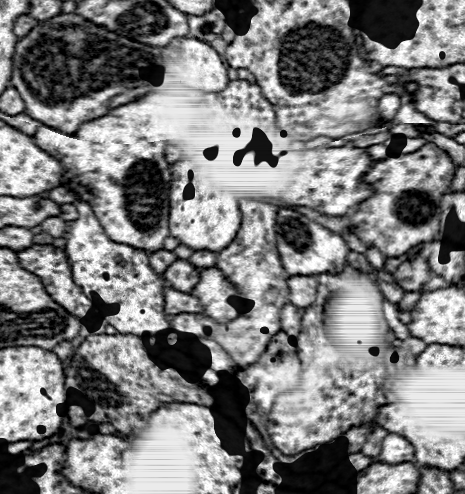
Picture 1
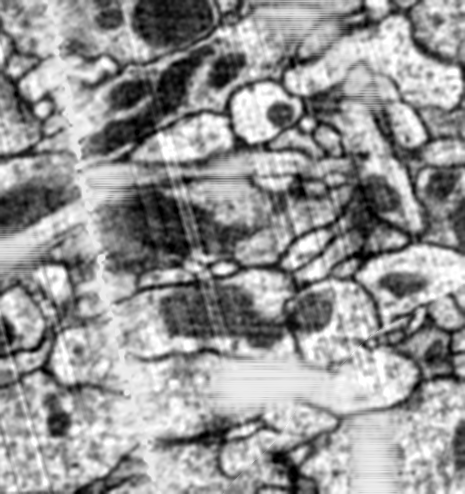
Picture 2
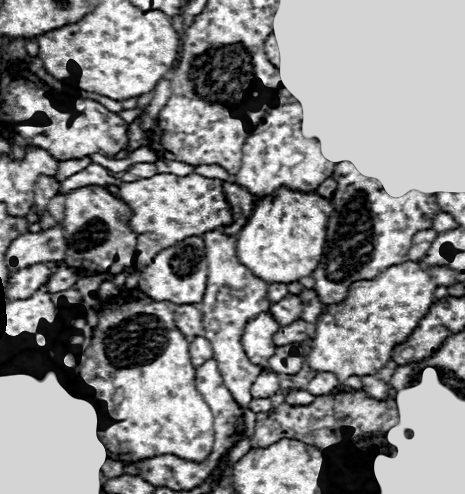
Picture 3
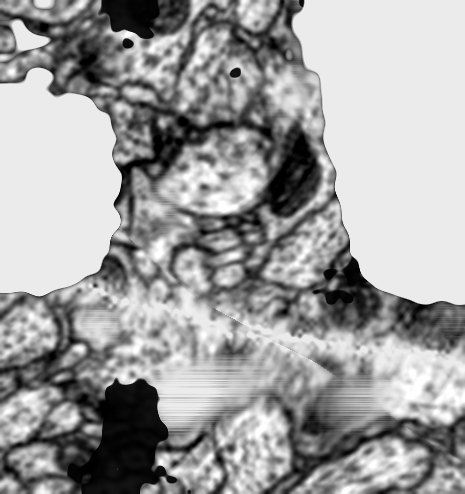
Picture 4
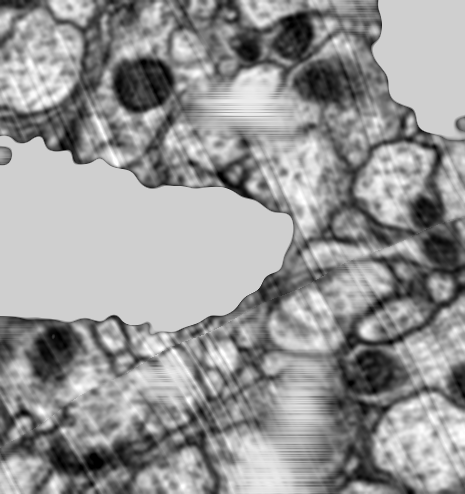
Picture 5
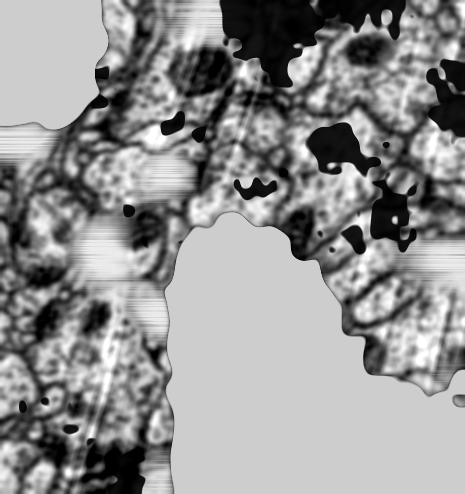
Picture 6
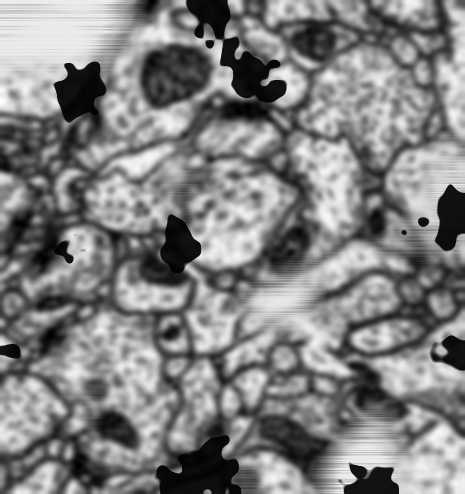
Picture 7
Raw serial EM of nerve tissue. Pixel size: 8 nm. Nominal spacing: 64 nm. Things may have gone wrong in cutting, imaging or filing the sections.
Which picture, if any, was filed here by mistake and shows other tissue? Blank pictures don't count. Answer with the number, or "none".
2

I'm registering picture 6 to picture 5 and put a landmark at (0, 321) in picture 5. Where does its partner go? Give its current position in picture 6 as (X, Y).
(47, 301)

